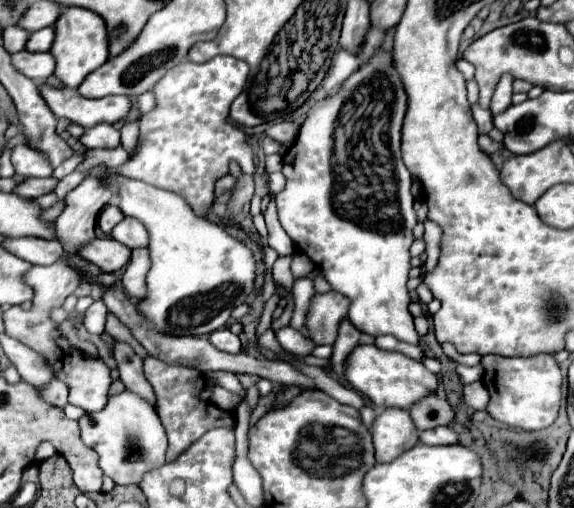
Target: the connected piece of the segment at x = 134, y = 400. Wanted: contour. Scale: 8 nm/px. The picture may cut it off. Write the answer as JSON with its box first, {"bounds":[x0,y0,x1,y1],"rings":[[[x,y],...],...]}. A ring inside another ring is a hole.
{"bounds":[79,392,167,486],"rings":[[[121,392],[109,398],[107,406],[99,412],[85,414],[79,420],[83,442],[99,454],[99,466],[119,486],[141,484],[145,472],[165,464],[167,436],[157,412],[137,394]]]}

